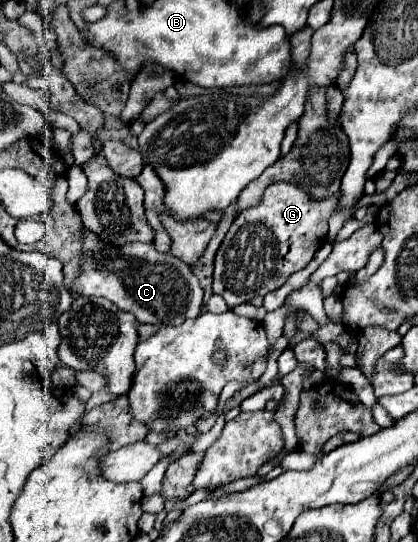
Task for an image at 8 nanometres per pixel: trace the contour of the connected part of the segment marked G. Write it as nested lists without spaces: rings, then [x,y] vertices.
[[[290,182],[270,184],[260,204],[242,210],[230,226],[214,262],[214,294],[220,294],[228,308],[234,308],[278,290],[290,274],[306,268],[326,240],[328,218],[338,210],[340,196],[336,192],[324,200],[314,200]]]

